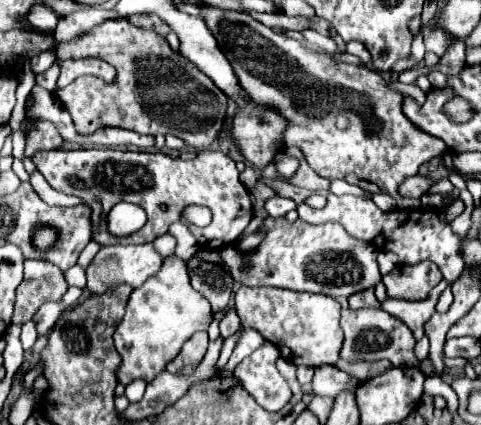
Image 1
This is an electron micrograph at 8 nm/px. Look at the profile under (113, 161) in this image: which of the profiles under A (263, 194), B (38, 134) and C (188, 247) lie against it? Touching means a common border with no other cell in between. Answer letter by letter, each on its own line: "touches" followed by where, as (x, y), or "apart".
A: touches (250, 200)
B: touches (46, 149)
C: touches (194, 236)

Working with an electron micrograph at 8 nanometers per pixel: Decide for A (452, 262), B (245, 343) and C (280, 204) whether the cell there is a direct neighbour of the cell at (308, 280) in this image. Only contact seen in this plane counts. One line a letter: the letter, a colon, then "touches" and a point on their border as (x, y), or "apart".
A: touches (344, 229)
B: apart
C: touches (277, 217)

